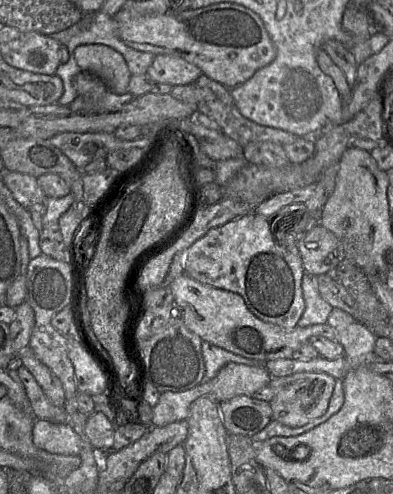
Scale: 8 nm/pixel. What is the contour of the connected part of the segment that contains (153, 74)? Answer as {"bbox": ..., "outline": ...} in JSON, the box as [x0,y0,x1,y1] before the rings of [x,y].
{"bbox":[146,54,203,86],"outline":[[[168,54],[156,55],[146,73],[155,83],[171,86],[190,84],[203,74],[196,65]]]}

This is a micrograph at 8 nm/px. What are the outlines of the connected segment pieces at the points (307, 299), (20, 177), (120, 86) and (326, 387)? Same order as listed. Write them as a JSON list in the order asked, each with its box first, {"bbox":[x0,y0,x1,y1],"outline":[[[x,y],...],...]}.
[{"bbox":[297,273,334,327],"outline":[[[308,273],[304,274],[302,292],[305,309],[297,326],[307,327],[314,324],[327,323],[329,315],[334,308],[320,296],[315,276]]]},{"bbox":[4,171,47,209],"outline":[[[10,171],[5,176],[4,183],[13,198],[27,209],[47,201],[47,195],[34,176]]]},{"bbox":[73,44,132,95],"outline":[[[86,44],[76,47],[73,54],[81,70],[101,78],[109,91],[120,95],[128,92],[132,74],[119,52],[103,44]]]},{"bbox":[269,372,336,428],"outline":[[[298,372],[271,378],[269,387],[274,396],[269,403],[272,408],[273,420],[296,428],[322,416],[328,408],[336,381],[336,378],[323,372]]]}]

